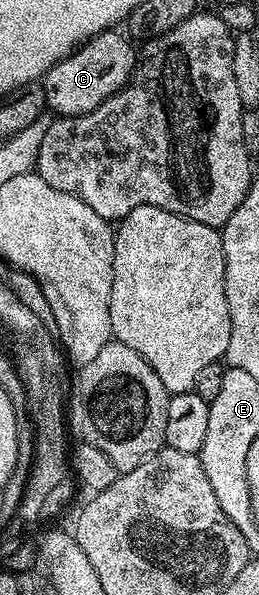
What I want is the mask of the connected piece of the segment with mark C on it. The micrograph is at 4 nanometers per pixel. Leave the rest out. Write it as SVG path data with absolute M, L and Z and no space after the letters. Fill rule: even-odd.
M119 30L97 34L63 60L57 61L41 77L47 108L56 117L89 114L94 108L101 106L101 102L105 102L113 93L121 91L127 85L137 63L137 48L134 48L136 45L126 35L124 36Z

